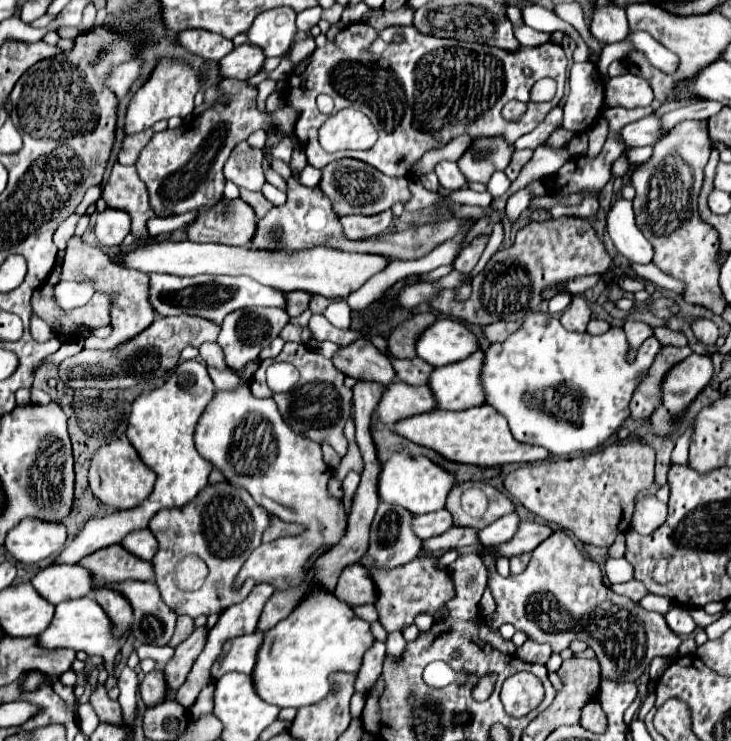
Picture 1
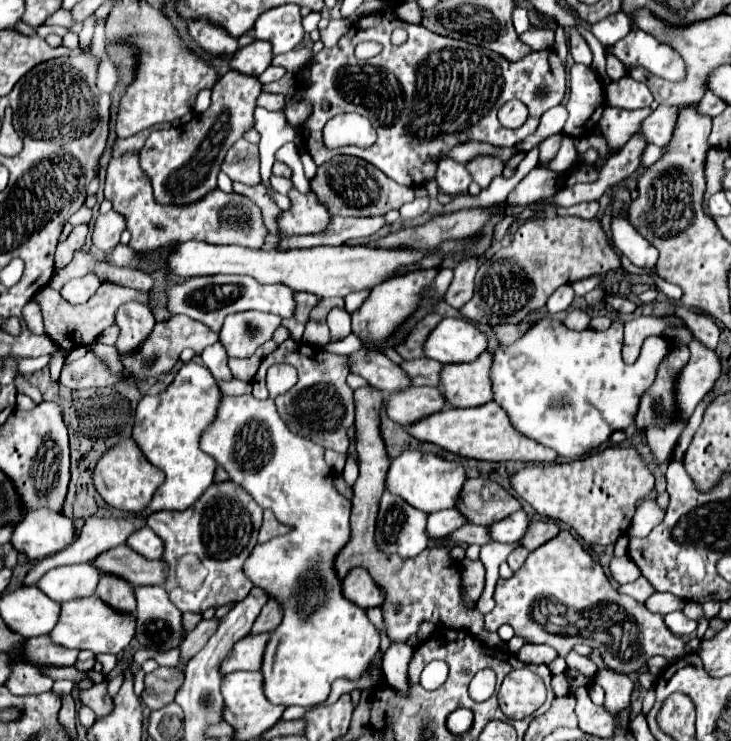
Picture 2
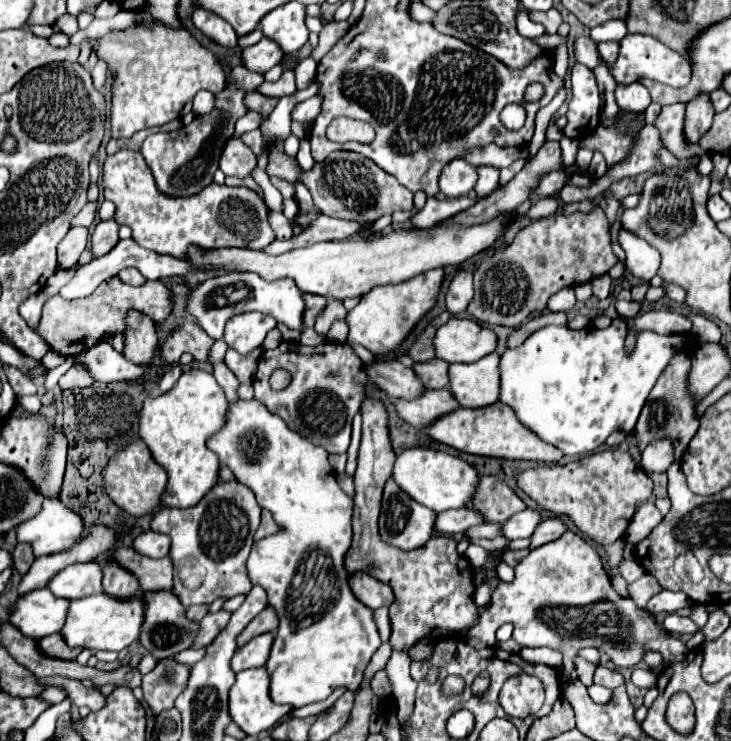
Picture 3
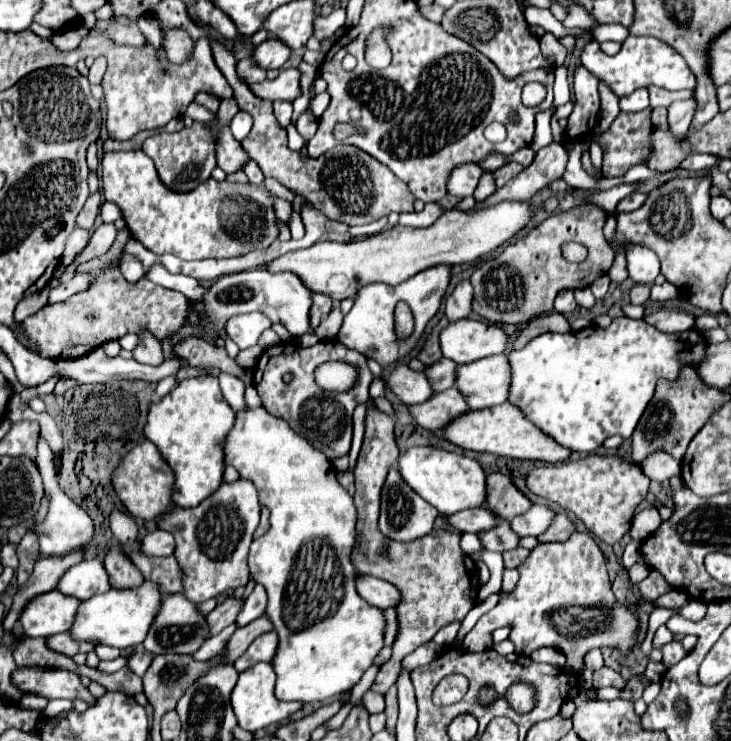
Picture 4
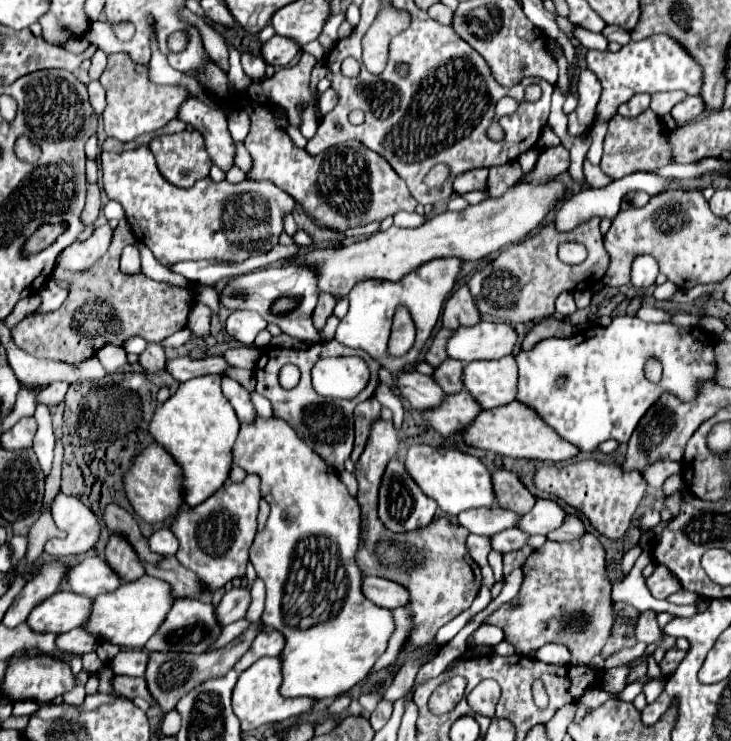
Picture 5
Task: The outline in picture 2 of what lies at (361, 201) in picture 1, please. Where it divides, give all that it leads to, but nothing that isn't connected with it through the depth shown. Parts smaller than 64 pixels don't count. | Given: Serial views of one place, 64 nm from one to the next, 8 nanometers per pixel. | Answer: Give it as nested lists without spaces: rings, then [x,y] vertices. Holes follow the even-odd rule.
[[[334,156],[330,162],[322,164],[316,178],[310,182],[310,188],[326,204],[332,216],[382,216],[414,200],[414,188],[402,186],[388,176],[382,176],[378,168],[354,156]]]

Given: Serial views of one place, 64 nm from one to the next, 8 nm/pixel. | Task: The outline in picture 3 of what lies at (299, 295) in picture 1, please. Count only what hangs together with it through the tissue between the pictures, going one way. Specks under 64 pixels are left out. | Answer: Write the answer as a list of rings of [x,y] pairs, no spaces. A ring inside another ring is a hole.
[[[304,294],[302,298],[304,298],[304,302],[306,302],[302,320],[304,320],[304,326],[310,328],[310,326],[314,326],[316,316],[324,310],[324,306],[326,306],[326,298],[322,298],[322,296],[314,296],[314,294]]]

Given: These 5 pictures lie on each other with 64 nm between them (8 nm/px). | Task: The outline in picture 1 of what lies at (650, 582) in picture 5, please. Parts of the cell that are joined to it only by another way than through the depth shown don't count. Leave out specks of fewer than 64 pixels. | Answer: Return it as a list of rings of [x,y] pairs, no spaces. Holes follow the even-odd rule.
[[[630,580],[630,582],[626,582],[626,584],[612,584],[610,590],[616,592],[616,594],[622,594],[622,596],[634,600],[634,602],[638,602],[642,596],[648,594],[646,588],[642,588],[642,584],[638,584],[636,580]]]

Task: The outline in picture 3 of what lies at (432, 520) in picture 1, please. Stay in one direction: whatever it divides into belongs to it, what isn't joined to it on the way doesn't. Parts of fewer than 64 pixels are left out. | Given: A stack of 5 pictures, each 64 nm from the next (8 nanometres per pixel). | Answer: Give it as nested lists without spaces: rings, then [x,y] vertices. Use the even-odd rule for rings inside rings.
[[[458,508],[458,510],[446,510],[440,512],[434,520],[434,530],[442,536],[456,536],[466,532],[466,528],[474,526],[474,524],[482,524],[482,516],[474,510],[466,510],[466,508]]]

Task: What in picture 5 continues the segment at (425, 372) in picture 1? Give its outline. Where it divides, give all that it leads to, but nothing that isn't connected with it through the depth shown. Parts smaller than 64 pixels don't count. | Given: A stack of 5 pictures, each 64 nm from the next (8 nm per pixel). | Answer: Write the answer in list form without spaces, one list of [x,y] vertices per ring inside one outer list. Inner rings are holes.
[[[446,358],[432,374],[434,382],[448,394],[448,392],[460,392],[462,390],[462,368],[464,364],[458,360]]]

